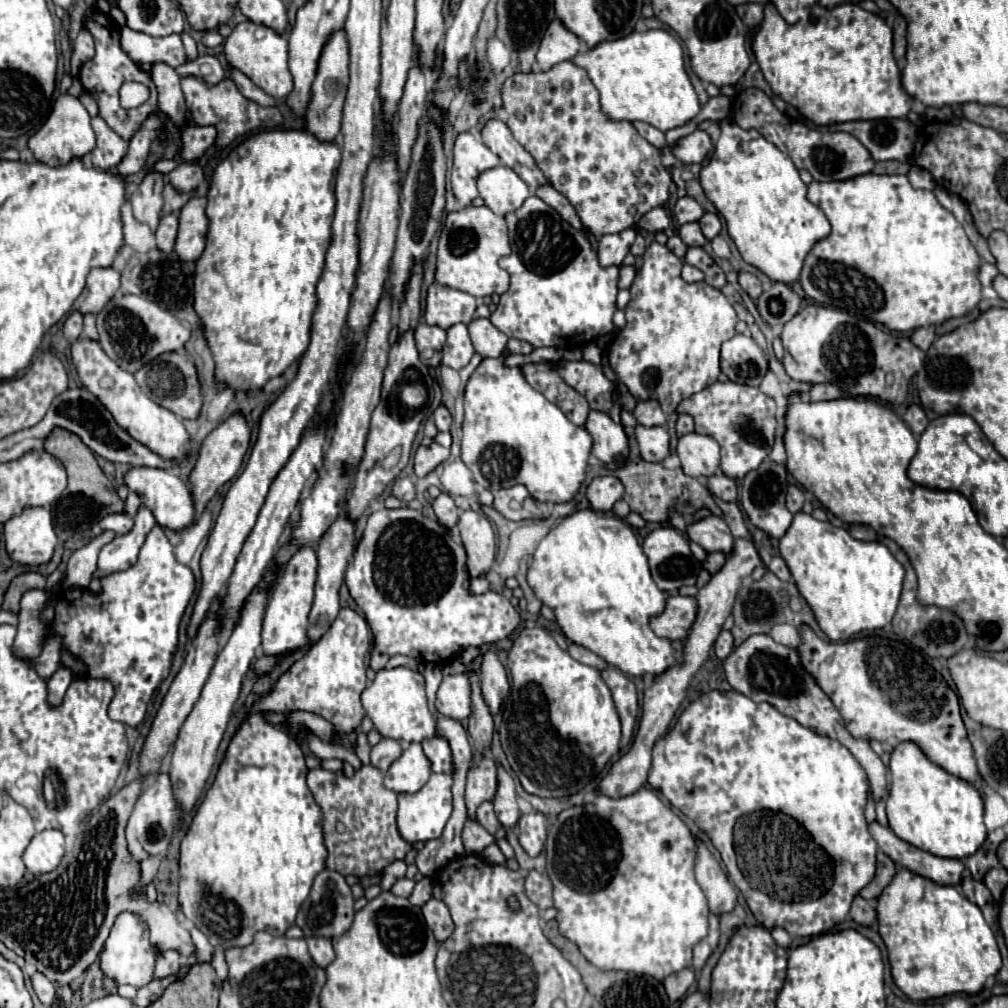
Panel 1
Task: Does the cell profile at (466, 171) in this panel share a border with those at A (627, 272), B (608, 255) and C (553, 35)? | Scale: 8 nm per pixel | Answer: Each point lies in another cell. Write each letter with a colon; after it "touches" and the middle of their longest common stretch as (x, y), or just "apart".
A: apart
B: apart
C: apart

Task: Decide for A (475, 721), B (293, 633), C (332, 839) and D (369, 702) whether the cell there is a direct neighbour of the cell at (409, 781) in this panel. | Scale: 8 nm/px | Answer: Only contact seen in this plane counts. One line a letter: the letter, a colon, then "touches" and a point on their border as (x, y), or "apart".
A: apart
B: apart
C: touches (386, 787)
D: touches (412, 741)

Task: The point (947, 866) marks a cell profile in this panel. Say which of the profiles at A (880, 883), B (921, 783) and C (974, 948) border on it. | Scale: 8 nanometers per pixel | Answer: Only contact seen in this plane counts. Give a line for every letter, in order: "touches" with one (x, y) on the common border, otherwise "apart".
A: touches (888, 856)
B: touches (919, 847)
C: touches (927, 877)

